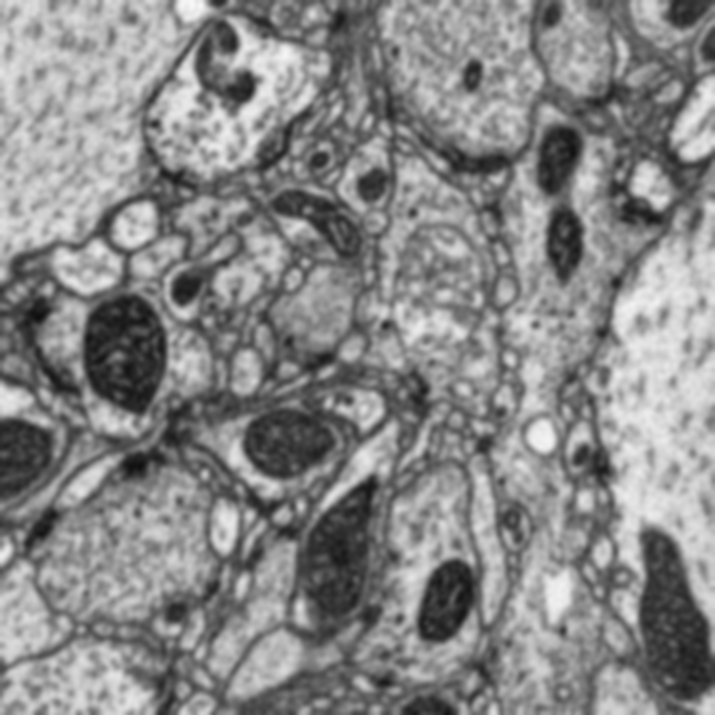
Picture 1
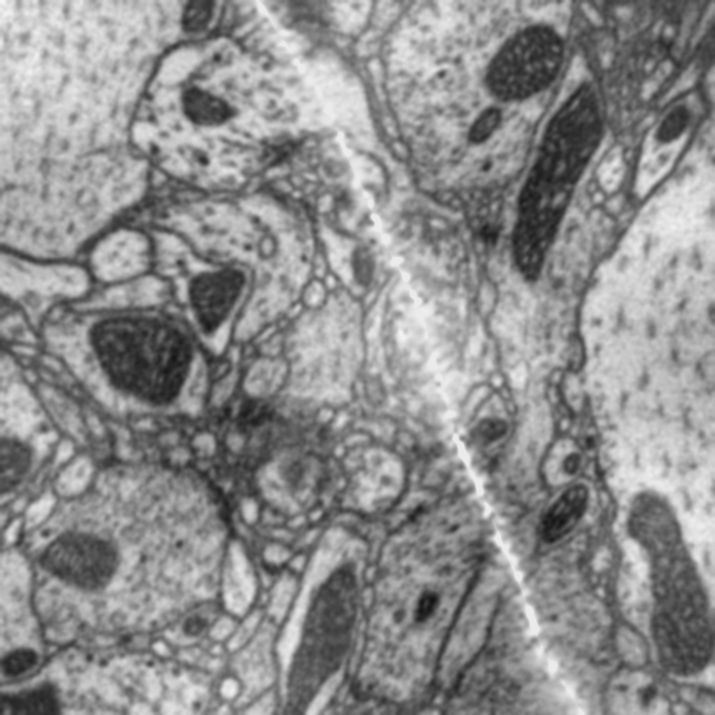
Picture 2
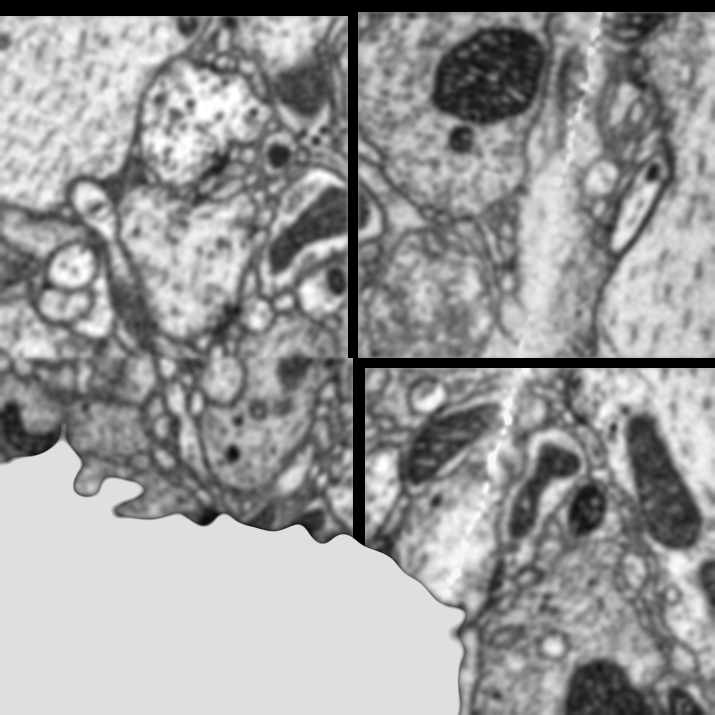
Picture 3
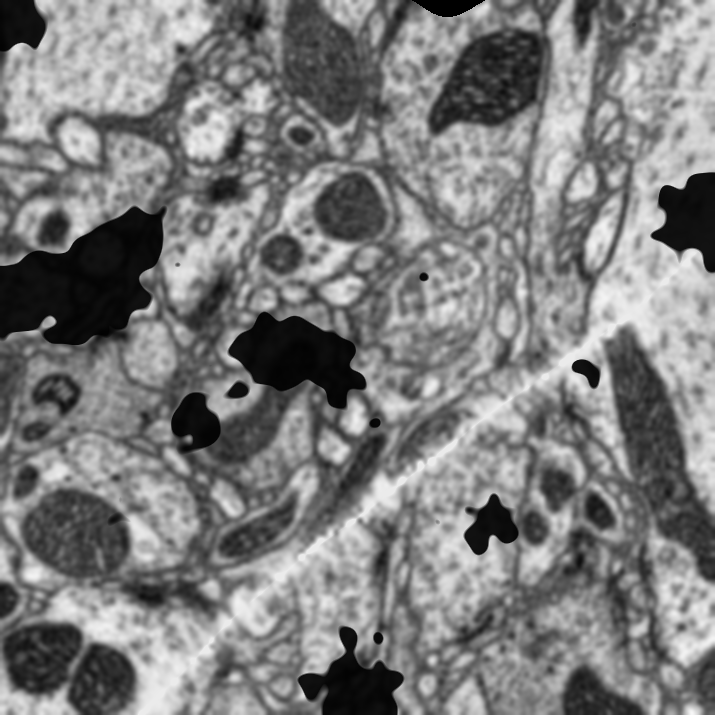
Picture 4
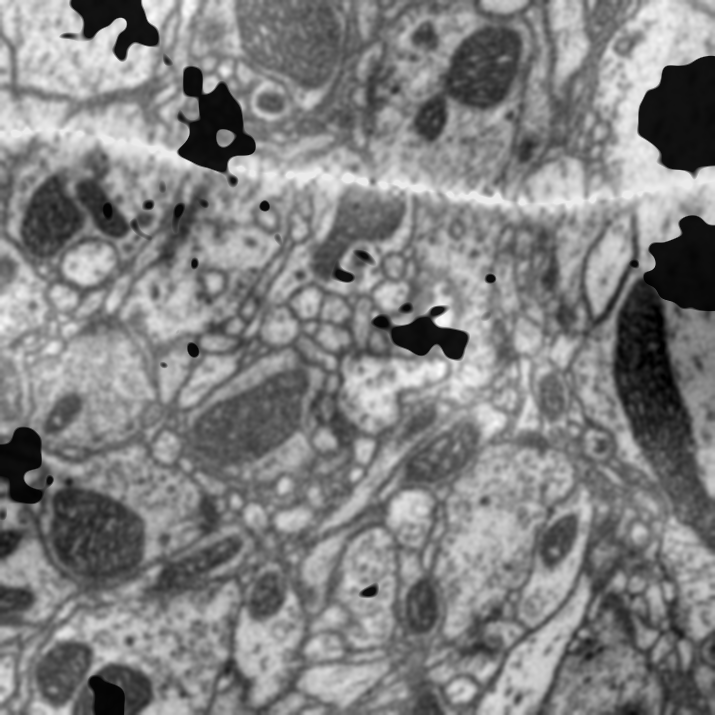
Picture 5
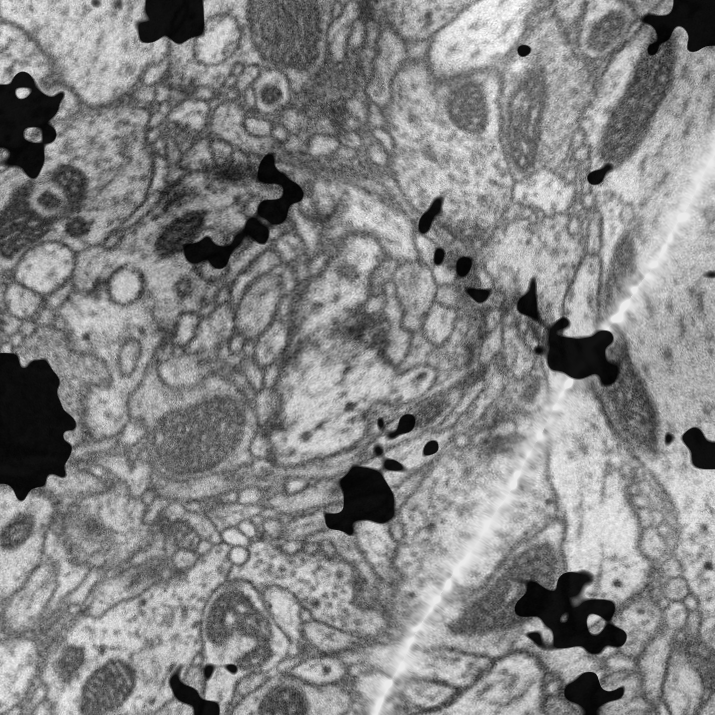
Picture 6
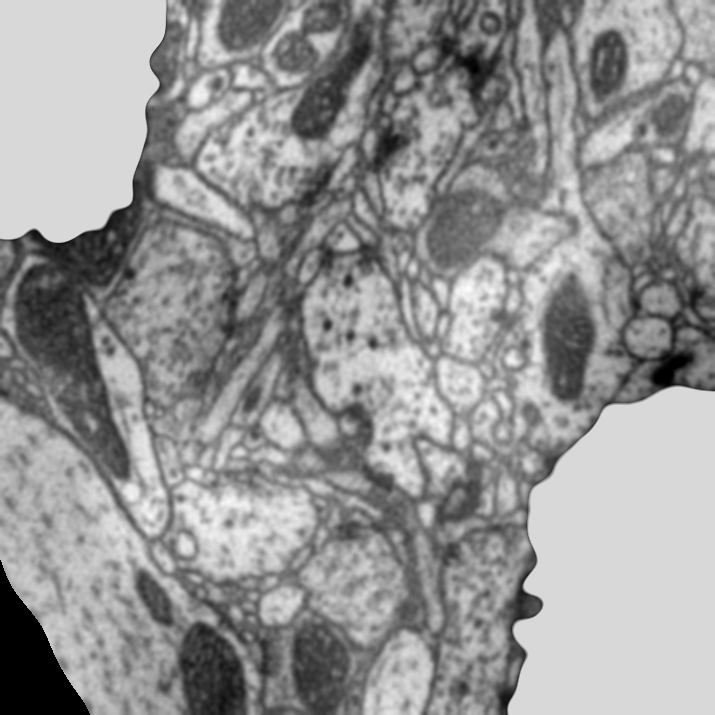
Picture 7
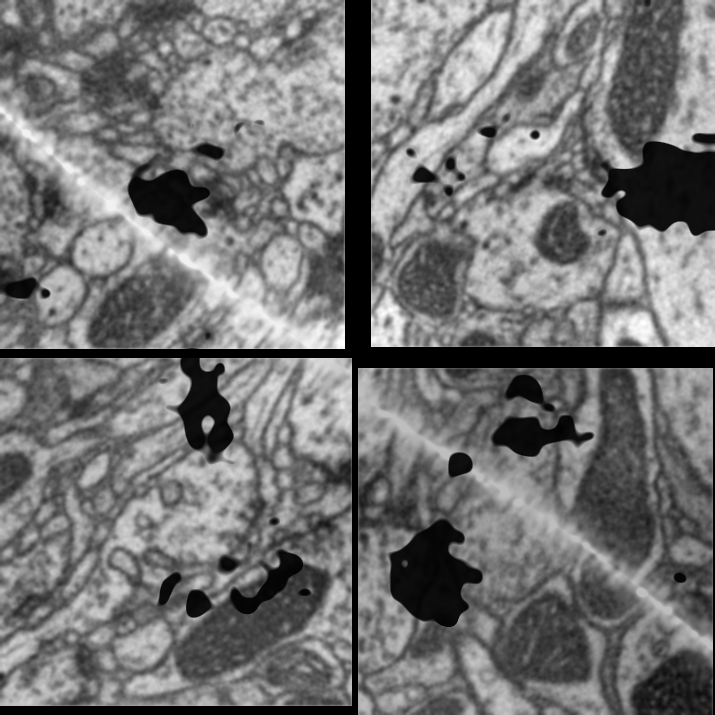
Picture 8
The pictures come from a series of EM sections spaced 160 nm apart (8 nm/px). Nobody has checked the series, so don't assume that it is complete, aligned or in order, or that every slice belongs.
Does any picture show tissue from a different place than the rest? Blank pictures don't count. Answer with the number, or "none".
none

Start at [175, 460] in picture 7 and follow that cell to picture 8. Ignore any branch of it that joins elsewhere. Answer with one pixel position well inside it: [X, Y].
[584, 316]

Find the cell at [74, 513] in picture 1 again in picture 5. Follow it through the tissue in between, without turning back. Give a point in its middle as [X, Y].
[103, 519]

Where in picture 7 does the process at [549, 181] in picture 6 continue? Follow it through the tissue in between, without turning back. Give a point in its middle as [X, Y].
[278, 604]

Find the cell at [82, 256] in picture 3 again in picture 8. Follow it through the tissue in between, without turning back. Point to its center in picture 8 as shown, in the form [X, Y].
[100, 250]

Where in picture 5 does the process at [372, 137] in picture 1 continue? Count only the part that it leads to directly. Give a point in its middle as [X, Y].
[361, 209]

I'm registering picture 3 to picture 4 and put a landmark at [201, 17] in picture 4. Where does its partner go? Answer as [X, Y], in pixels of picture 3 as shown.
[176, 35]

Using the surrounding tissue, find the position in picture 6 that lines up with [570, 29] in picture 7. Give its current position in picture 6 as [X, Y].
[40, 546]

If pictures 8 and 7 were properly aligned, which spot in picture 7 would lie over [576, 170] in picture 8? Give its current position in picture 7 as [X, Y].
[233, 601]

